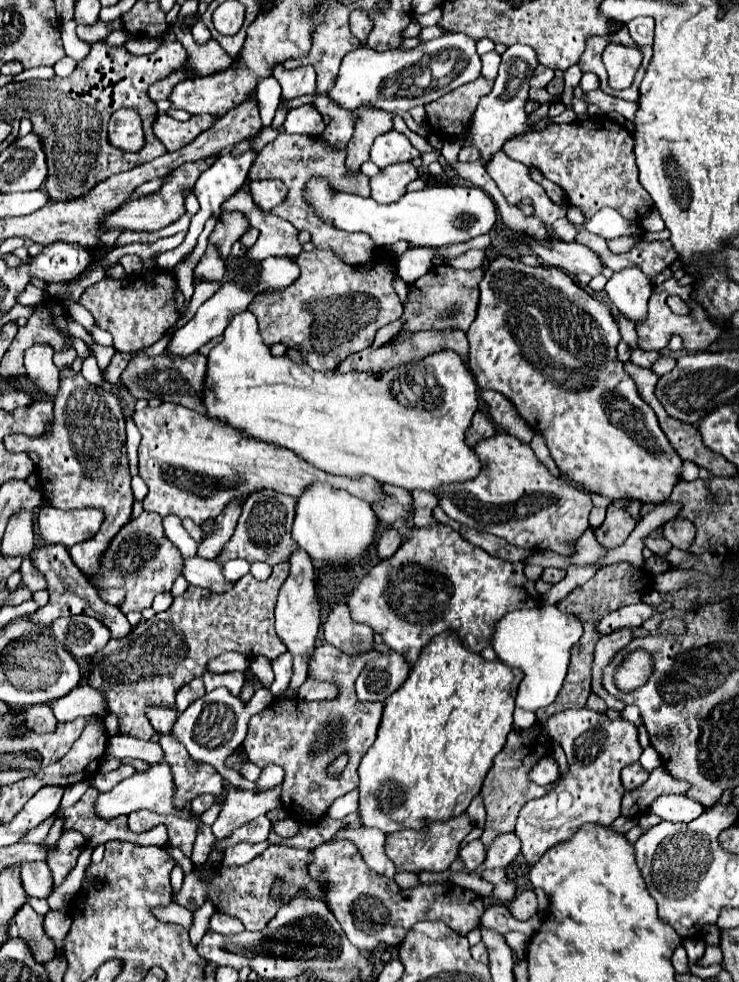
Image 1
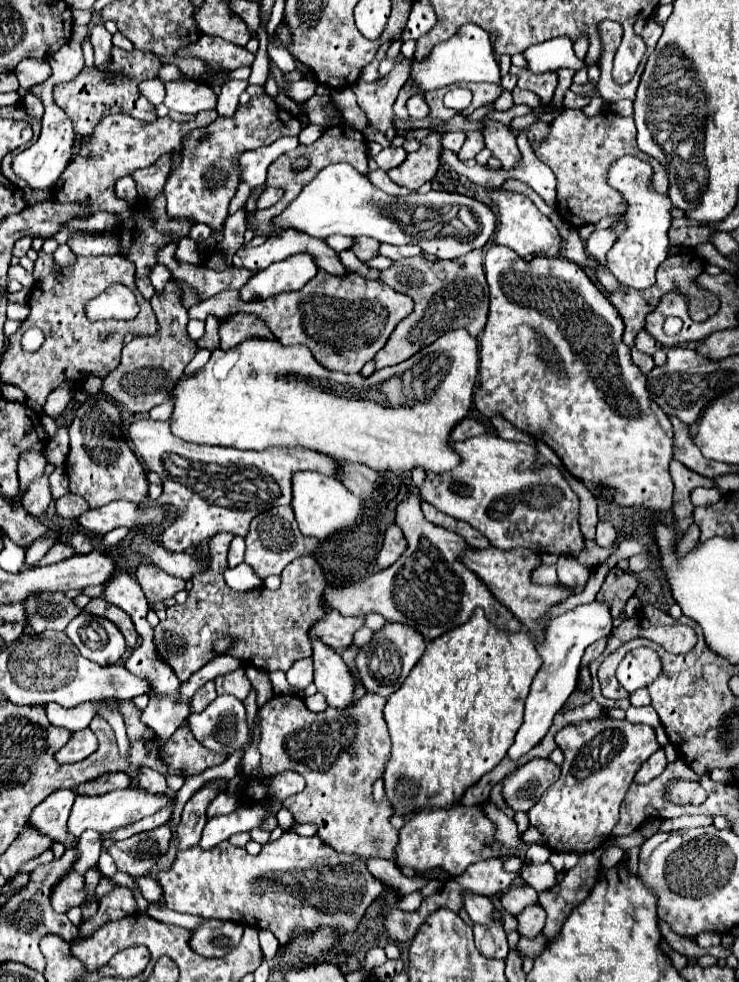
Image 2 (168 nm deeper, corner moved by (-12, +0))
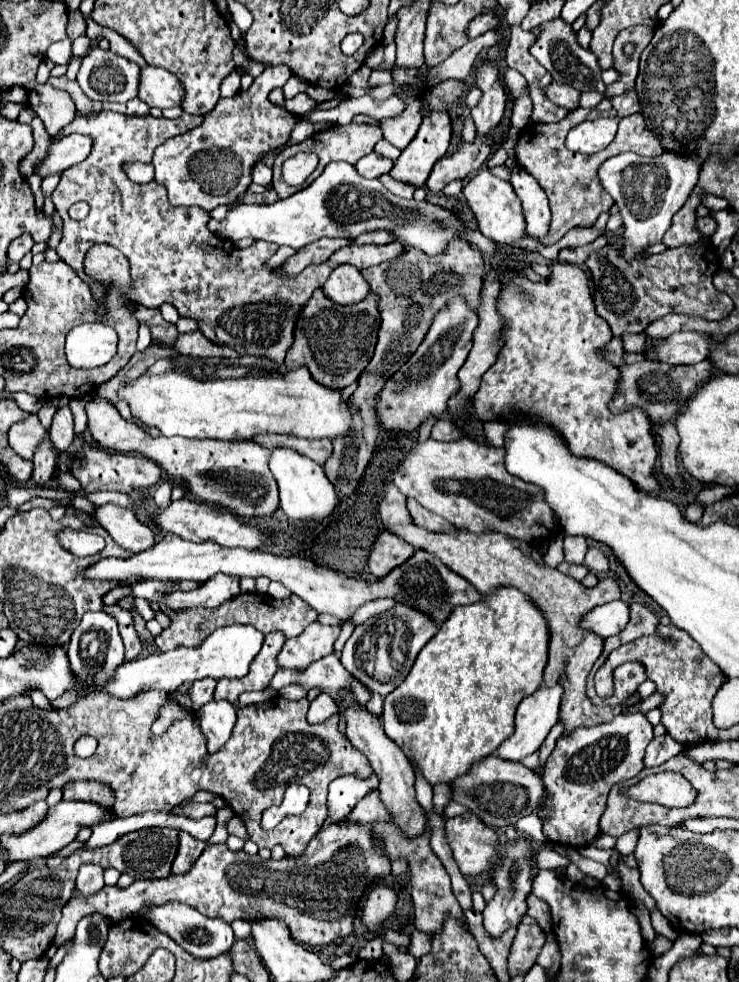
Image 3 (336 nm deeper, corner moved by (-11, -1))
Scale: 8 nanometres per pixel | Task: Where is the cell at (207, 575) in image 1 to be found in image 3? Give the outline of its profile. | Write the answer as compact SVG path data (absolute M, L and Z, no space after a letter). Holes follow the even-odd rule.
M104 504L96 508L96 520L100 526L108 530L108 534L114 538L118 546L122 546L128 552L144 552L156 544L154 532L140 522L132 510L114 506L114 504Z

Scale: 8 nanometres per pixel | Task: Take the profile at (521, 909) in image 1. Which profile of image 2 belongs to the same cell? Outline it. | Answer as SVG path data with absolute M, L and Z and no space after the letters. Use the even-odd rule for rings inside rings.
M541 905L527 907L521 915L517 915L517 931L521 937L535 939L545 925L545 911Z

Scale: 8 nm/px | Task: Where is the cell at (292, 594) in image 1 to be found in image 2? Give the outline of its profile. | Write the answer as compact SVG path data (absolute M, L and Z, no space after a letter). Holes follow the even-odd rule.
M319 639L313 643L313 661L315 661L315 685L317 691L325 695L329 707L349 709L355 703L355 679L347 663L337 651L323 645Z

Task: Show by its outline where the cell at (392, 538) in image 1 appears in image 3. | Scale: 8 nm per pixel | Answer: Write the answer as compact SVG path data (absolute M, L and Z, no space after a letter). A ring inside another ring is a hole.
M384 530L372 552L370 552L370 558L368 558L368 564L370 564L370 572L376 576L376 578L382 578L386 576L392 568L404 564L404 560L408 560L412 556L414 548L412 544L408 544L406 540L402 540L400 536L396 536L394 532L388 532Z

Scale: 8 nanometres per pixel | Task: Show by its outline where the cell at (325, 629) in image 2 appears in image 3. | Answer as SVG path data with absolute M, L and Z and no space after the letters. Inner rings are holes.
M312 622L300 636L288 638L284 648L278 654L280 668L306 668L312 660L334 652L334 642L340 634L340 626L328 626L320 622Z

